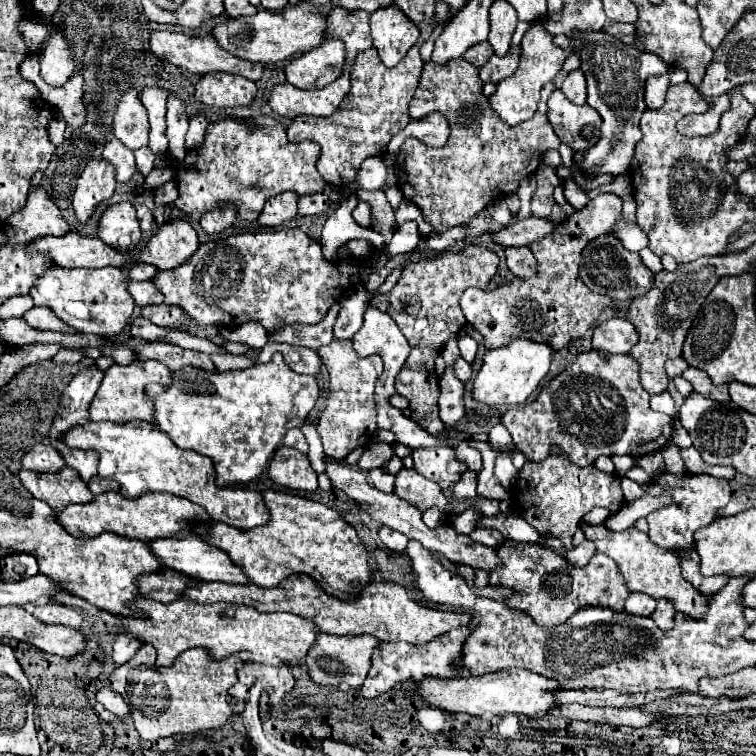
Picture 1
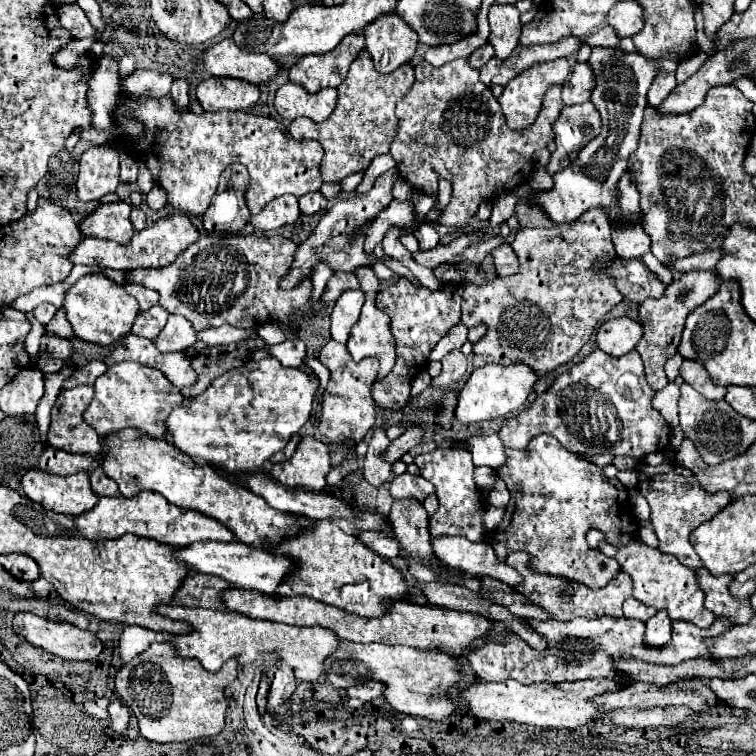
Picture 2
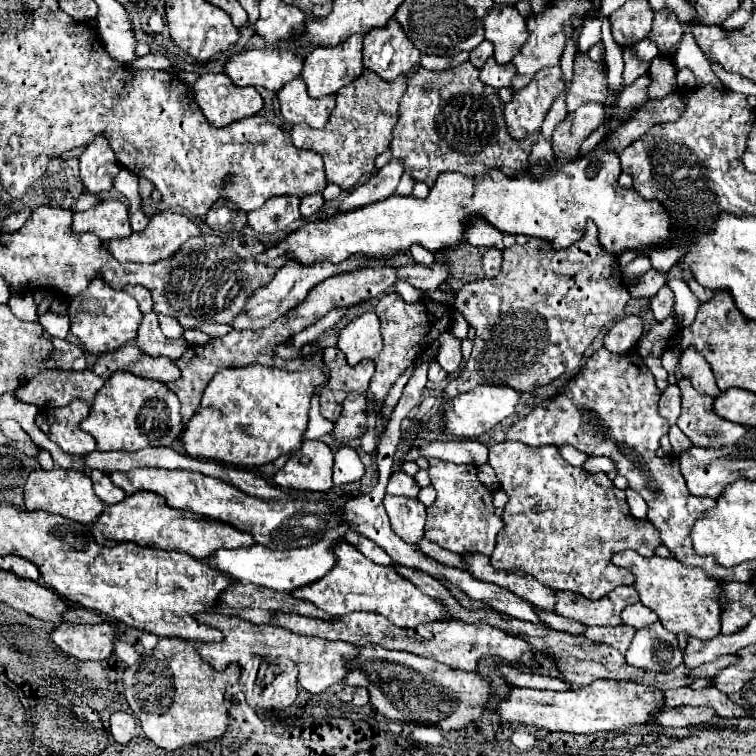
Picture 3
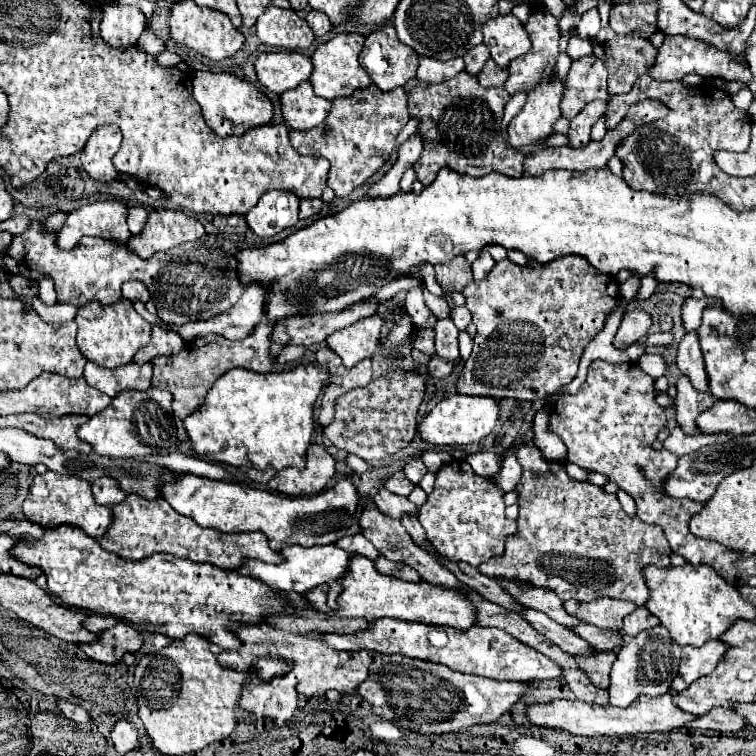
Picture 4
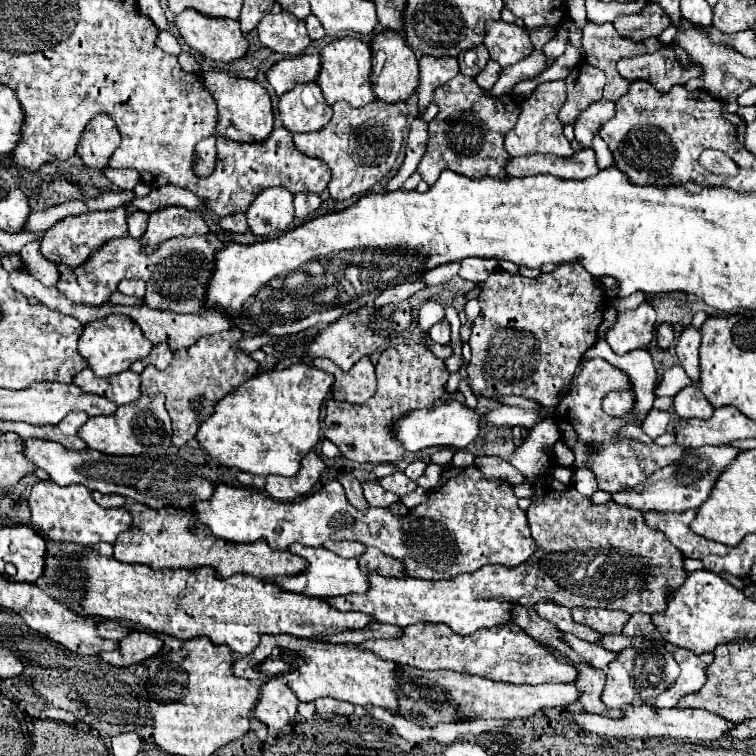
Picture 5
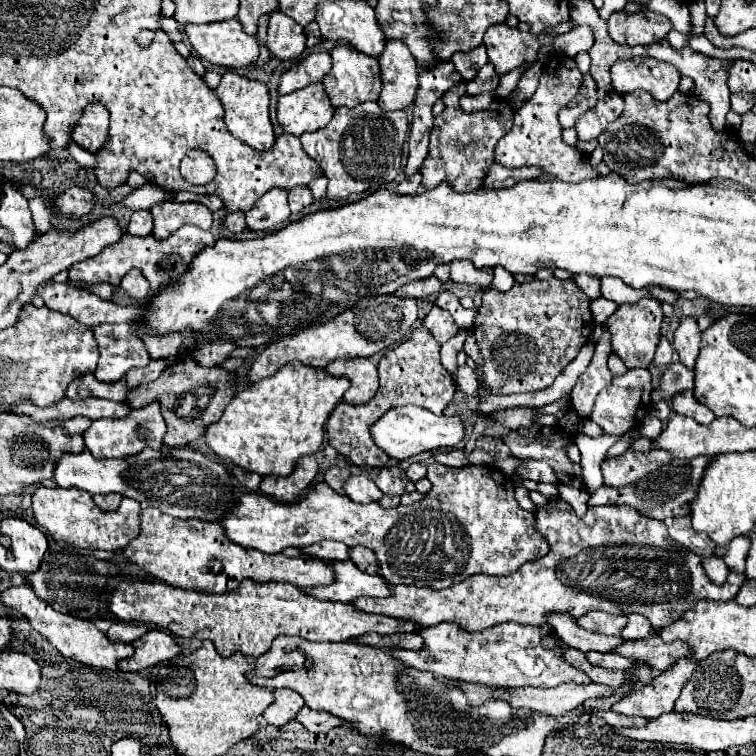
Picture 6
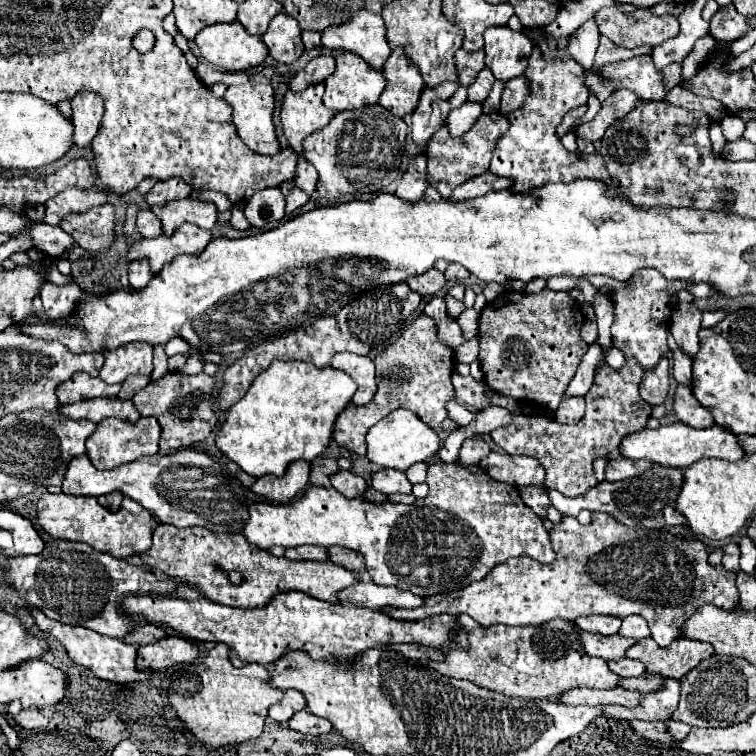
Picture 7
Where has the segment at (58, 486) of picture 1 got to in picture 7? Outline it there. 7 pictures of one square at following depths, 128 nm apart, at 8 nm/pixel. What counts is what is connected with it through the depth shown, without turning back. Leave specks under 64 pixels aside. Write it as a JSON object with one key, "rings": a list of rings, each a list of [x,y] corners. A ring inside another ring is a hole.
{"rings":[[[44,492],[38,500],[38,524],[54,538],[84,542],[94,550],[108,552],[114,558],[124,558],[132,554],[140,554],[152,544],[152,528],[158,520],[144,510],[136,500],[124,498],[120,510],[114,514],[98,504],[96,498],[90,496],[68,496],[68,494],[50,494]]]}

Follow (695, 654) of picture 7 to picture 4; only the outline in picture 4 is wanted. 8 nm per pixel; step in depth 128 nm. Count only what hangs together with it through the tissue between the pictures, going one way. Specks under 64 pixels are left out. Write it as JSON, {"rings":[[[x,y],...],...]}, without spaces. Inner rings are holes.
{"rings":[[[578,624],[572,628],[572,632],[584,638],[596,650],[614,650],[616,646],[622,646],[622,632],[608,632],[590,624]]]}

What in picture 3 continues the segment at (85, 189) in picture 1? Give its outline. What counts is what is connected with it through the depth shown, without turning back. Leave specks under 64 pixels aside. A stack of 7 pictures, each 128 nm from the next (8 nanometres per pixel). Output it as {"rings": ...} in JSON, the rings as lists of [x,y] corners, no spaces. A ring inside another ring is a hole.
{"rings":[[[98,136],[86,146],[80,160],[80,180],[90,194],[100,194],[112,188],[114,176],[120,172],[120,164],[104,136]]]}

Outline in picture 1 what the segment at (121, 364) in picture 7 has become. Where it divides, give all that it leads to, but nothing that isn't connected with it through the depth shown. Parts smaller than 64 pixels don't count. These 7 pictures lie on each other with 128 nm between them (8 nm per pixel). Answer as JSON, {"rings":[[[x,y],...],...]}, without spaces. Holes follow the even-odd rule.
{"rings":[[[52,266],[36,278],[30,288],[30,296],[36,306],[48,306],[68,326],[86,334],[98,334],[102,338],[122,332],[134,310],[134,298],[128,292],[128,278],[114,266],[98,270]]]}

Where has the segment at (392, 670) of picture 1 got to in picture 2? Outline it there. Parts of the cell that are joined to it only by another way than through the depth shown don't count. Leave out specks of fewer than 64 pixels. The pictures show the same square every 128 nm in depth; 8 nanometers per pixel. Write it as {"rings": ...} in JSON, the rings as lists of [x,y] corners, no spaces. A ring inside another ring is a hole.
{"rings":[[[366,682],[366,684],[360,684],[360,686],[348,688],[348,696],[358,698],[362,702],[370,702],[374,698],[380,698],[382,694],[384,694],[384,684],[382,682]]]}

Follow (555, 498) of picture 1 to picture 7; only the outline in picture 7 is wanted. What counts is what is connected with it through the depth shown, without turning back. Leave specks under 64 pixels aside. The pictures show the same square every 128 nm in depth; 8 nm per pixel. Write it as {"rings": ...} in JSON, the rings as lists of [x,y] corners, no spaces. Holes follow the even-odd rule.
{"rings":[[[592,512],[592,522],[588,526],[582,526],[572,516],[562,516],[562,522],[552,526],[550,540],[556,552],[556,560],[552,564],[540,564],[528,558],[508,560],[496,566],[484,580],[472,582],[458,592],[426,596],[420,608],[384,608],[384,612],[400,620],[424,620],[436,614],[468,614],[480,626],[540,626],[554,618],[574,622],[578,616],[590,614],[606,614],[618,618],[640,614],[648,622],[652,638],[660,646],[668,646],[672,640],[680,638],[680,624],[684,624],[684,620],[688,620],[688,616],[692,616],[692,612],[696,612],[700,604],[714,604],[726,610],[738,606],[736,574],[728,572],[724,566],[710,566],[708,548],[702,542],[682,540],[668,530],[648,530],[638,526],[632,528],[616,520],[612,514]]]}

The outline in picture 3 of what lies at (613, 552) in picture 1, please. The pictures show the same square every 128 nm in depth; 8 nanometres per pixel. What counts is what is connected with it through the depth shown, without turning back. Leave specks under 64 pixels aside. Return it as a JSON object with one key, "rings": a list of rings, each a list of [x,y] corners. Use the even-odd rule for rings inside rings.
{"rings":[[[632,550],[614,554],[612,562],[634,574],[634,588],[640,594],[640,602],[658,614],[666,630],[674,634],[688,632],[700,640],[710,640],[720,632],[720,584],[716,580],[708,580],[700,568],[684,568],[676,558],[644,558]]]}

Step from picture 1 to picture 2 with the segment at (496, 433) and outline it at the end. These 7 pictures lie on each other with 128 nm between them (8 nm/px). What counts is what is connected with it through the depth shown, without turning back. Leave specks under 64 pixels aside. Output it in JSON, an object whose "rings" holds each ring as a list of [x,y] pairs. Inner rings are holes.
{"rings":[[[498,434],[472,436],[468,442],[470,454],[474,456],[474,466],[488,466],[498,470],[502,464],[506,464],[506,446]]]}

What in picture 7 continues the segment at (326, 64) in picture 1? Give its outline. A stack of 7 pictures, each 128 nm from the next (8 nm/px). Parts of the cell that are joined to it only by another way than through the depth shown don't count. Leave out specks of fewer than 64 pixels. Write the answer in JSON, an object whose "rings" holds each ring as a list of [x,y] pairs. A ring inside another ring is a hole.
{"rings":[[[342,52],[336,56],[336,72],[326,80],[324,104],[334,112],[356,110],[364,104],[376,104],[384,90],[384,76],[380,70],[364,62],[364,58]]]}

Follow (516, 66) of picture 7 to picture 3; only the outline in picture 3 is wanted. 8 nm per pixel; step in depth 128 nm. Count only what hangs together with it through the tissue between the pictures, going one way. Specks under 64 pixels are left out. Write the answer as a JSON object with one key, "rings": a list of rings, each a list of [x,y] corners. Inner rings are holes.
{"rings":[[[508,4],[494,6],[486,12],[484,30],[486,38],[494,44],[494,60],[500,64],[510,62],[528,38],[526,18],[522,18],[520,12]]]}

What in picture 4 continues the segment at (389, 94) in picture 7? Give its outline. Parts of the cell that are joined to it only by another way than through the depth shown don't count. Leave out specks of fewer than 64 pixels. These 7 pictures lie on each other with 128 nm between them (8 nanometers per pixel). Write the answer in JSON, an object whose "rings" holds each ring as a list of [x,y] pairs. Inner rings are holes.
{"rings":[[[392,24],[366,36],[360,64],[380,90],[394,90],[416,76],[420,56],[402,44]]]}

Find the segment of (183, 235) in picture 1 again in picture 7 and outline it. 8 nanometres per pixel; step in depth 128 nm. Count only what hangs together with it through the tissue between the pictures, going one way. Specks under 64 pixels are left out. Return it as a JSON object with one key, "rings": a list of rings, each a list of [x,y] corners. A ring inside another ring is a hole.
{"rings":[[[184,198],[184,200],[174,200],[164,206],[152,206],[152,212],[160,218],[162,222],[162,232],[164,236],[172,236],[178,226],[184,222],[196,224],[200,228],[210,230],[216,222],[216,206],[208,202],[200,202],[194,198]]]}

